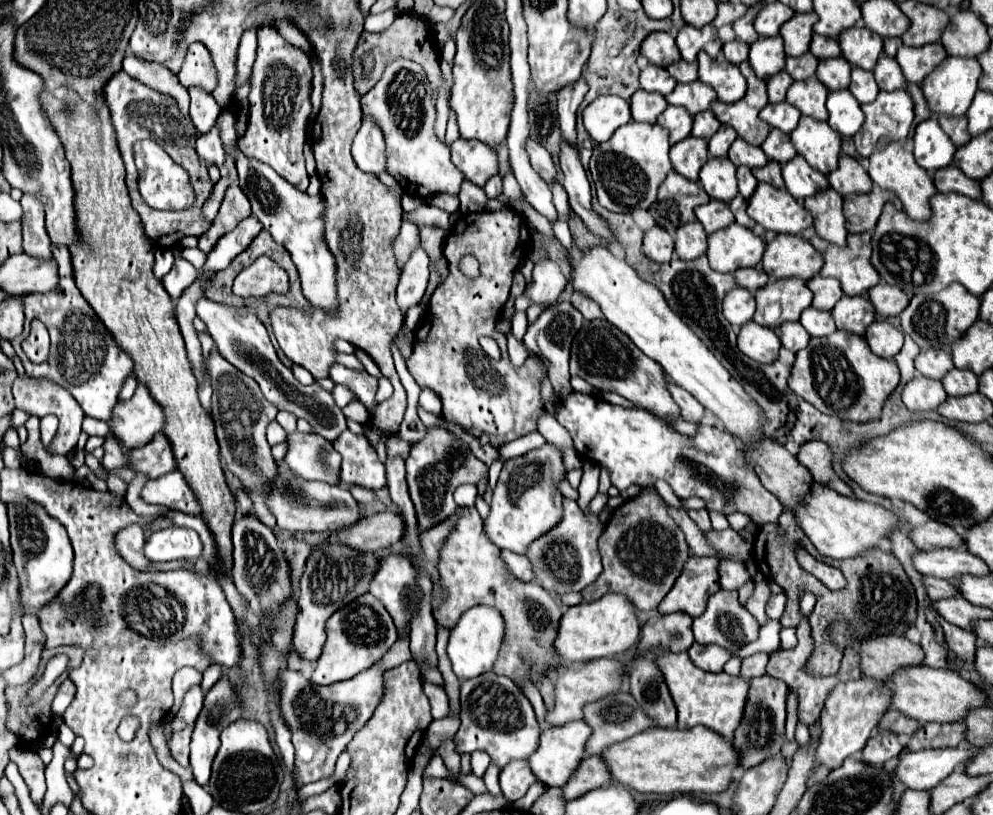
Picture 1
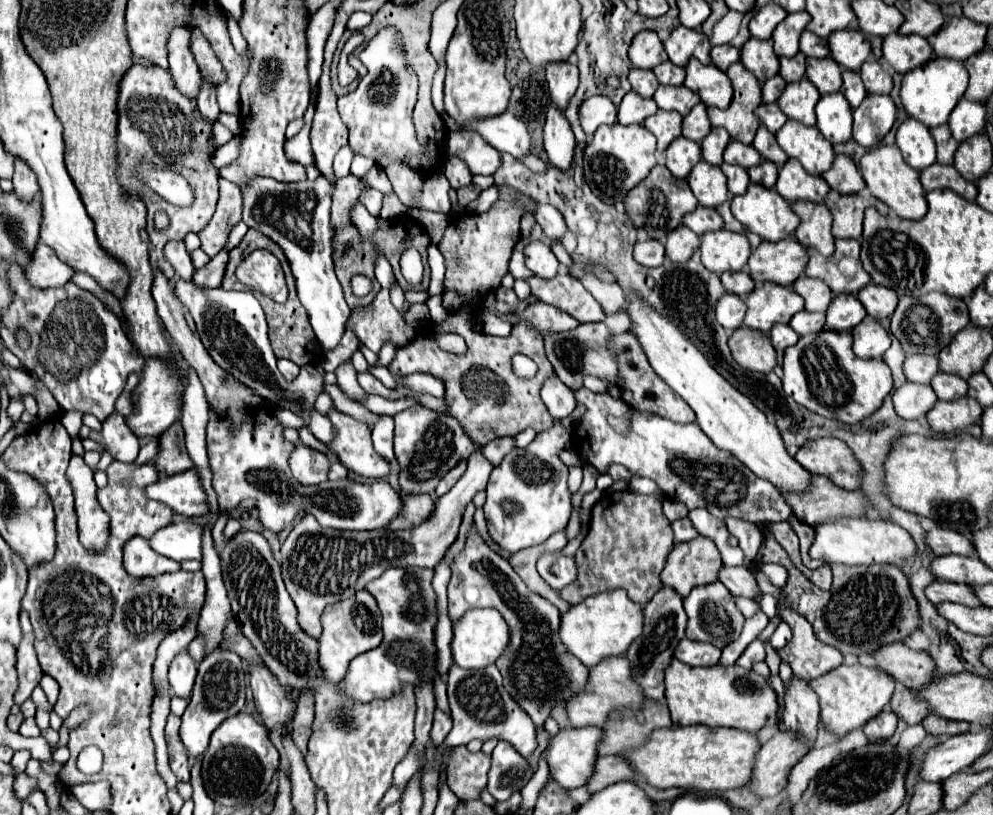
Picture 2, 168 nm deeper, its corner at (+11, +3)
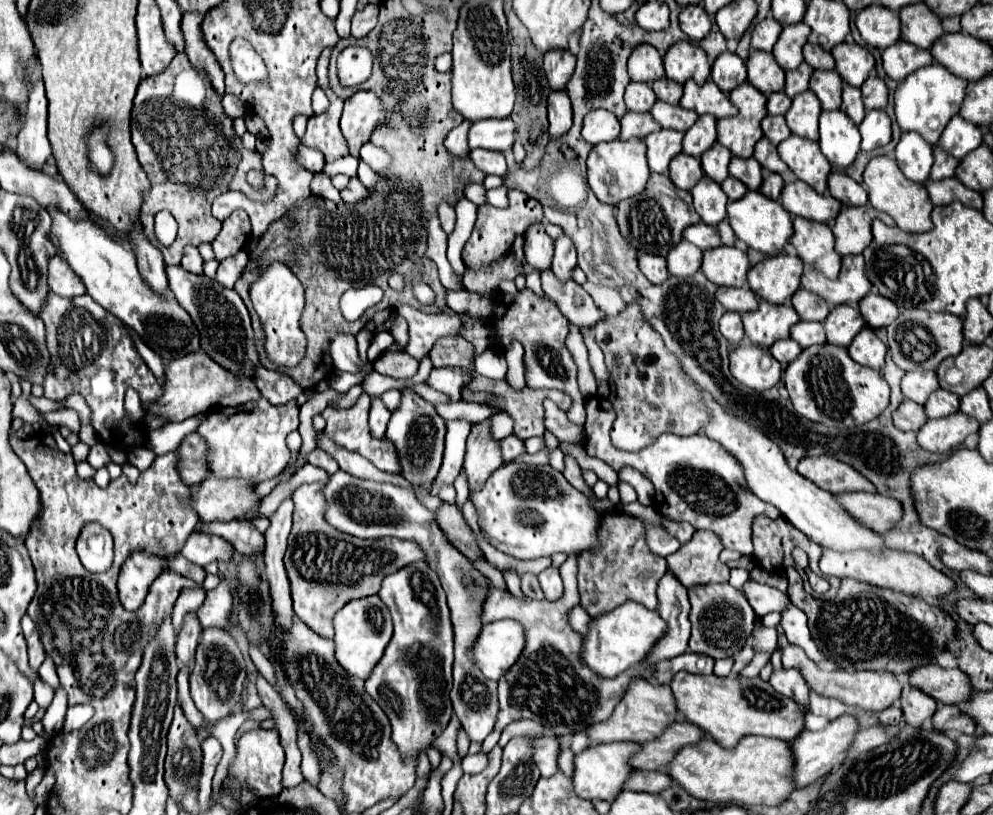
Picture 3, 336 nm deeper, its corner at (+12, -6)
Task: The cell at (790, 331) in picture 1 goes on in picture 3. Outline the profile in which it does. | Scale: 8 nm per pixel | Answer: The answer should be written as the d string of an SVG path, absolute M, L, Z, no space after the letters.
M780 339L778 343L774 343L774 347L770 347L770 353L782 363L782 367L786 367L790 361L794 361L800 355L802 347L794 341L794 339Z

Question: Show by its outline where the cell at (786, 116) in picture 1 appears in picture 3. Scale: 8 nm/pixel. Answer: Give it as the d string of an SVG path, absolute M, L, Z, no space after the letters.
M766 115L766 117L762 119L762 131L764 131L764 135L766 135L774 145L778 145L778 143L784 141L786 137L790 137L790 129L788 129L788 125L786 125L786 121L784 121L782 115Z

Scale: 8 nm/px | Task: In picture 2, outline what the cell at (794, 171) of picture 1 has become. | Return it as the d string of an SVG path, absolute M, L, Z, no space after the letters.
M789 158L779 168L779 178L777 178L775 190L787 202L807 200L807 202L823 204L825 196L829 192L829 186L825 184L825 180L821 176L811 176L809 172L805 172L799 160Z

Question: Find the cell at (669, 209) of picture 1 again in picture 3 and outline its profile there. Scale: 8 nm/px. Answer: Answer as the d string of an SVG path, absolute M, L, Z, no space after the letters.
M652 173L646 189L640 195L628 197L618 203L618 227L624 239L638 251L638 253L654 253L666 257L670 247L678 245L682 239L682 231L688 225L694 225L700 221L696 215L688 193L682 193L668 175Z

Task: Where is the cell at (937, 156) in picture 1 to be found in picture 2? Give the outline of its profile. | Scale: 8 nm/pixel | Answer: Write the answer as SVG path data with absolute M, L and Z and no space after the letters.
M907 118L899 126L897 146L905 162L915 170L923 170L935 162L935 140L929 128L915 118Z

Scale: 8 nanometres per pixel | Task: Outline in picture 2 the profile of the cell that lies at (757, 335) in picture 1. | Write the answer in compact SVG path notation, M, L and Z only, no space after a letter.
M737 328L729 336L729 348L739 366L751 372L771 372L777 366L777 354L771 340L759 330Z

